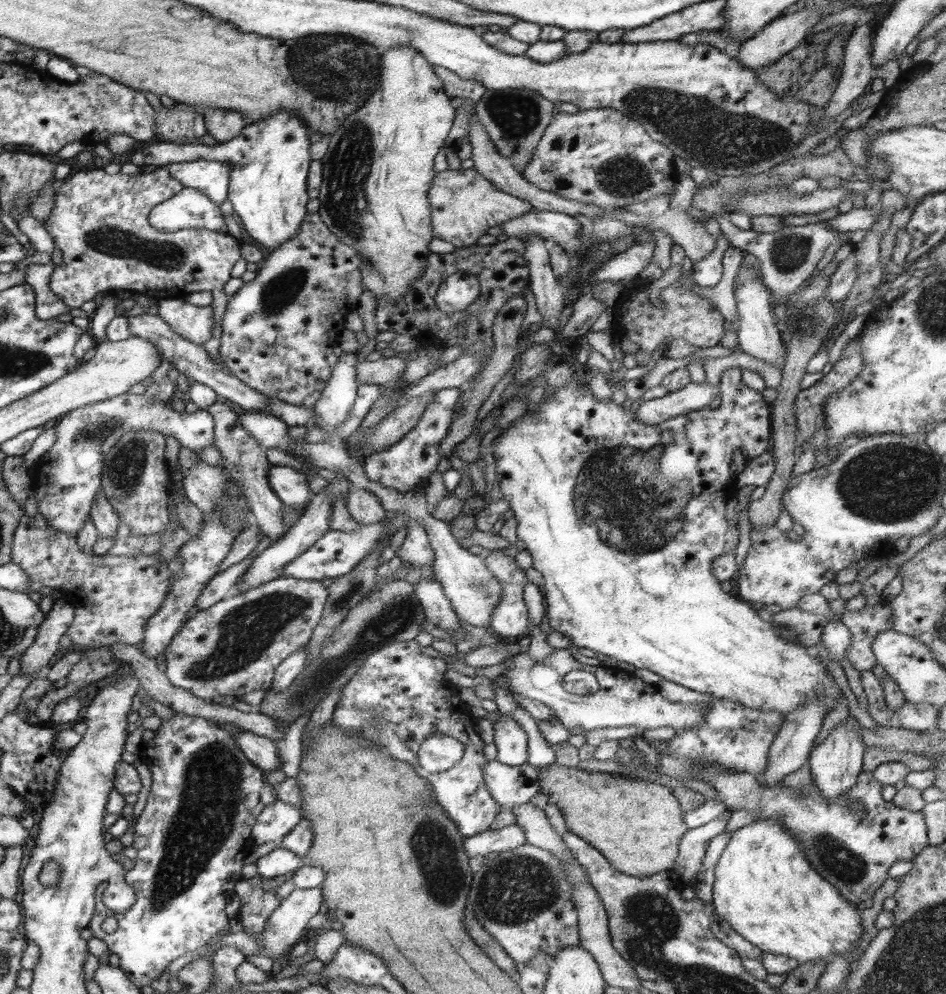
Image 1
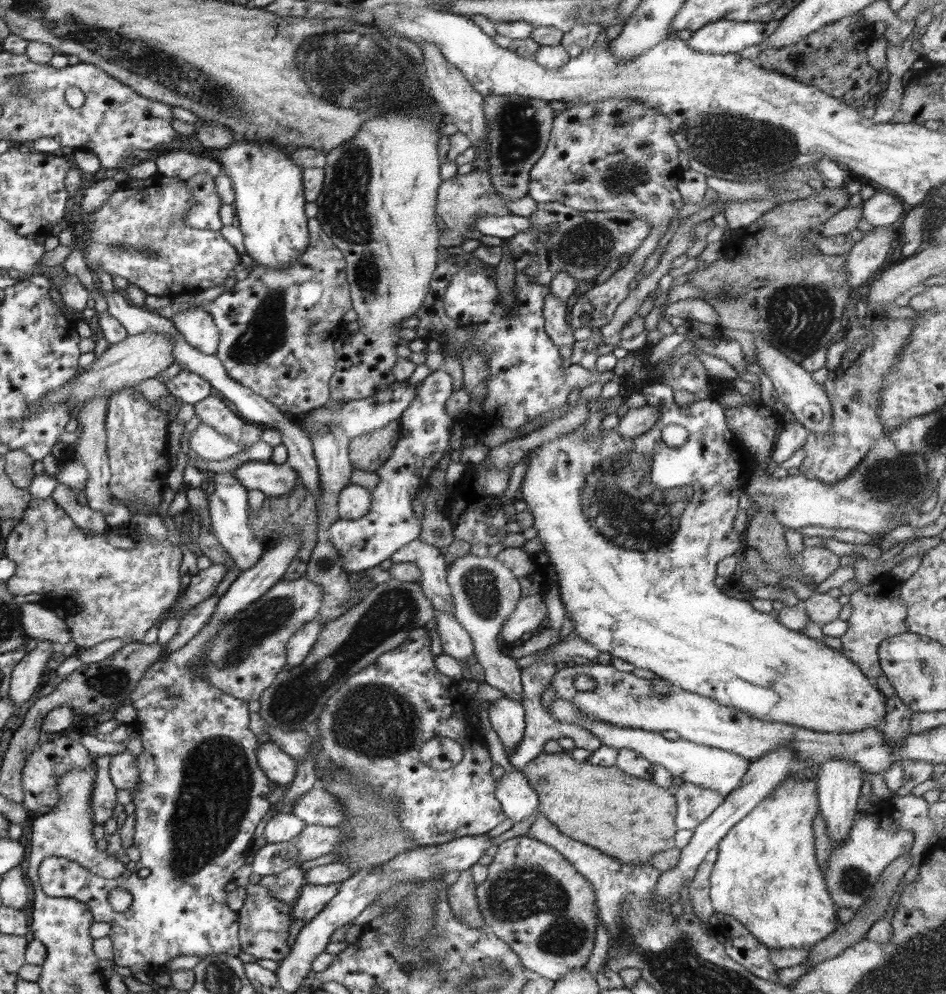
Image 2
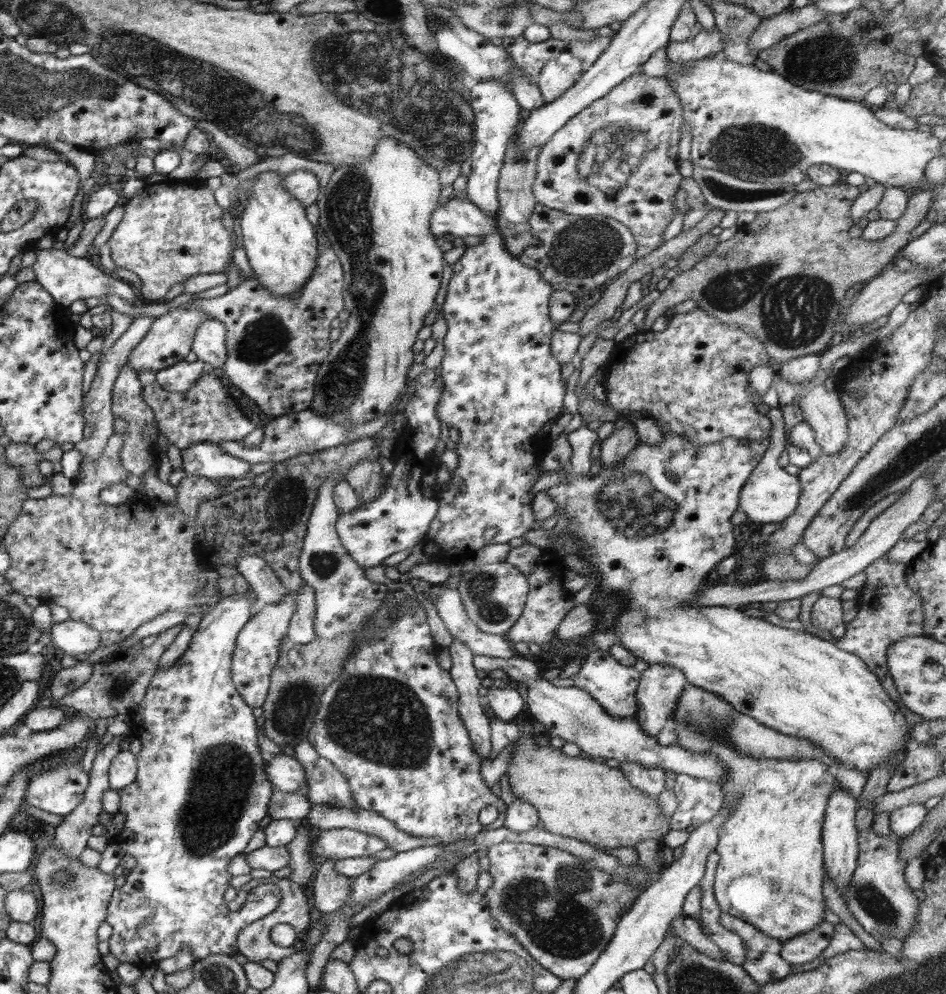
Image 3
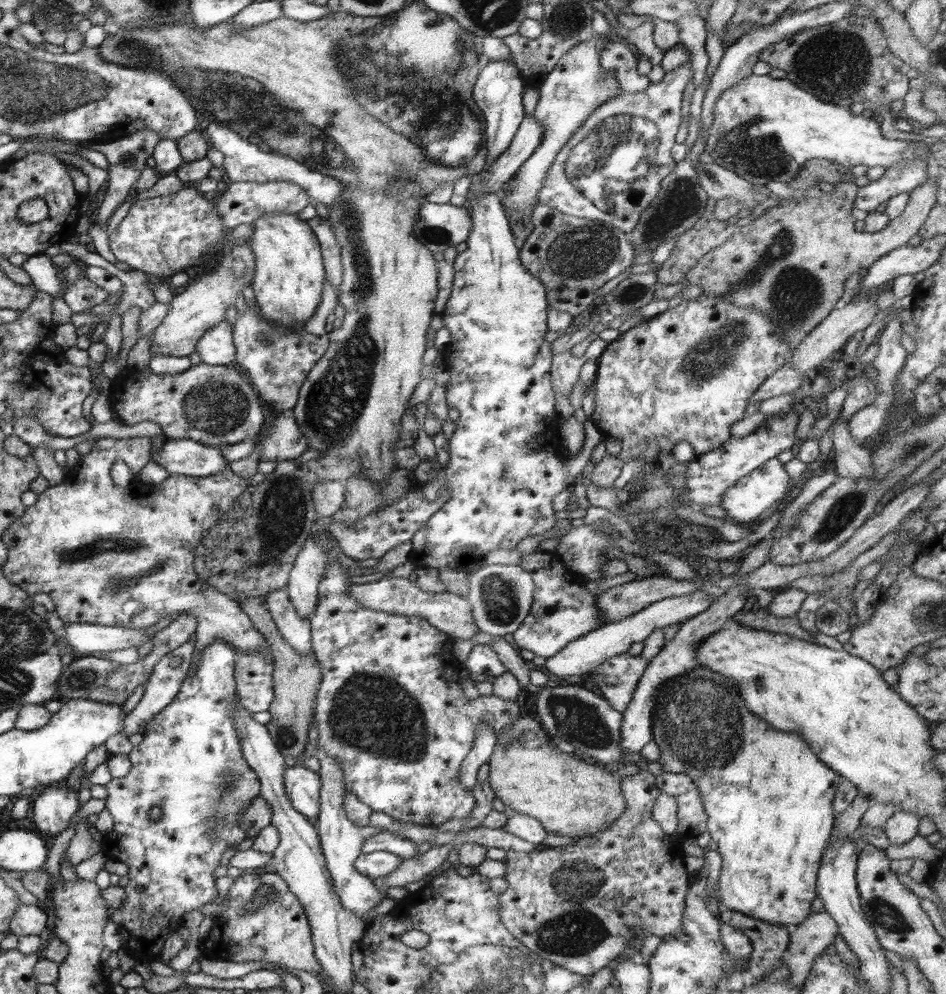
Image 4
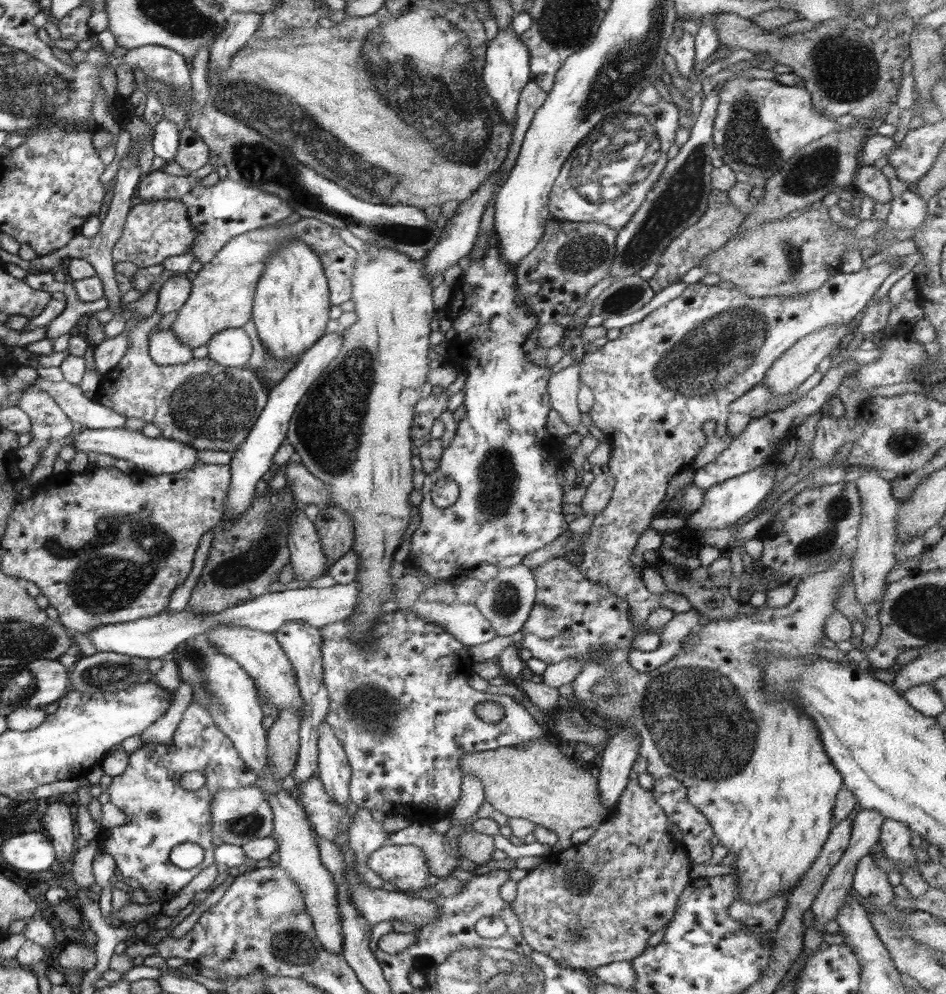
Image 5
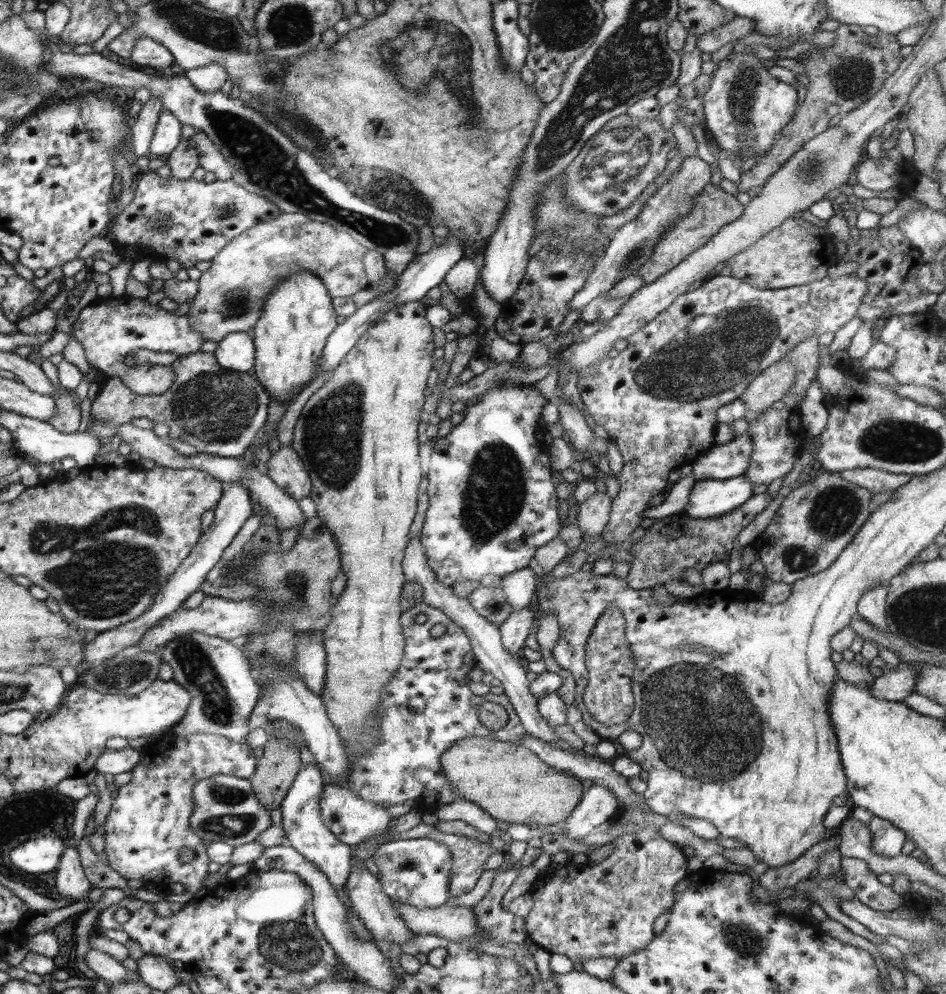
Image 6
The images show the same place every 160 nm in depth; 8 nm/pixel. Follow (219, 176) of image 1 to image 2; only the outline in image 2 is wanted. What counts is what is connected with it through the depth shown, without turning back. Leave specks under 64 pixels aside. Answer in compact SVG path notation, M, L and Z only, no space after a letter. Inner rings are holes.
M180 149L166 150L165 153L156 158L155 162L159 175L170 179L185 180L186 182L194 174L208 174L208 176L215 178L220 172L223 173L219 162L204 156L196 157L196 155Z

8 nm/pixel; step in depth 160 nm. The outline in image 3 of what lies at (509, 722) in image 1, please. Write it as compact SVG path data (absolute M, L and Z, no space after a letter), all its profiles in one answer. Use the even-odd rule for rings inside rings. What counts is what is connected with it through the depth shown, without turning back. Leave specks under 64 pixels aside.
M518 685L511 688L489 688L486 698L496 718L508 722L525 709L526 693Z

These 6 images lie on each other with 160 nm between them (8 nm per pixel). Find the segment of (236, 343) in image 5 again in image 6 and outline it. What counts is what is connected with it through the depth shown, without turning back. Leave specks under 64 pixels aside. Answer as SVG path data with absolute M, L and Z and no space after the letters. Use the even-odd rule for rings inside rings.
M246 332L227 334L213 352L224 368L235 372L252 372L255 363L253 337Z

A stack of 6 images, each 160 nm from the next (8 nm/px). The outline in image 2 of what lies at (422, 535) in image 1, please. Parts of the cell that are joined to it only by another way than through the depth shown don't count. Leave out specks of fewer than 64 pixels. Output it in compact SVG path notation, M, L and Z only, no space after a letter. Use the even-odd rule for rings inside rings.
M415 538L390 557L393 564L414 563L421 572L420 588L435 611L454 613L452 589L447 581L443 551Z

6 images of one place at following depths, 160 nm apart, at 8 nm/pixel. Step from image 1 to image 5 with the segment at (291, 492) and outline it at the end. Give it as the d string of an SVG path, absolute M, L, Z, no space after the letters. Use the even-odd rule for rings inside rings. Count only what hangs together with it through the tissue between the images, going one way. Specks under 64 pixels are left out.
M111 428L110 430L85 429L78 434L71 434L75 450L80 452L100 452L110 454L116 459L122 458L134 462L136 468L150 475L172 474L181 470L191 469L198 464L196 448L177 440L168 440L162 436L146 437L142 431L134 432L126 428Z

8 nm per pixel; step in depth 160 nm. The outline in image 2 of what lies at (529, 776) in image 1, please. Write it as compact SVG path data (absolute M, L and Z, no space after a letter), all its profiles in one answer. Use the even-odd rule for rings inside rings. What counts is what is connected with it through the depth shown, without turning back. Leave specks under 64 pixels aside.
M513 767L496 784L495 797L501 802L502 812L512 822L522 822L539 809L538 793L520 768Z

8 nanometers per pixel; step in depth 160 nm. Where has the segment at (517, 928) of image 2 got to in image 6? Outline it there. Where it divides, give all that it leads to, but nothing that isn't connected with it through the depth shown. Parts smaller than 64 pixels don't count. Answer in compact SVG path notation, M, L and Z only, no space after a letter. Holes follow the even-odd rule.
M633 802L632 805L629 805L628 808L620 808L610 821L611 825L608 828L609 830L616 830L623 828L632 824L646 824L646 827L640 829L640 831L627 833L624 835L622 833L621 837L614 839L614 841L608 844L614 844L614 851L602 862L597 863L595 866L592 866L590 861L587 864L574 864L571 861L568 861L566 865L555 864L554 869L551 869L549 872L546 872L546 876L540 876L534 883L534 886L530 889L528 894L532 895L532 900L534 904L529 914L526 916L525 927L528 938L532 940L538 946L549 950L550 953L560 954L567 956L573 962L582 962L589 958L600 958L600 957L620 957L626 956L627 954L635 953L636 951L642 950L654 937L655 932L653 931L653 924L655 920L660 918L661 914L670 910L671 906L674 904L674 892L676 892L676 886L678 882L682 881L687 875L687 857L682 852L682 849L675 845L673 842L670 842L668 839L665 839L659 833L659 826L668 822L668 816L658 814L652 810L645 810L641 808L641 802Z

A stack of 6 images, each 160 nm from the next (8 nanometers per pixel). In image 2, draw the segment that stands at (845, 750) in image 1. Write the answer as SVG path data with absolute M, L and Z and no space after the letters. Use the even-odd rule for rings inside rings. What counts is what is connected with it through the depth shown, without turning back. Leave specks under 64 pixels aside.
M834 759L822 763L815 767L816 776L814 780L817 784L817 797L819 802L819 813L826 822L828 838L832 844L843 842L850 834L854 817L856 814L857 802L861 797L861 786L863 780L863 770L854 765L852 761L842 761Z

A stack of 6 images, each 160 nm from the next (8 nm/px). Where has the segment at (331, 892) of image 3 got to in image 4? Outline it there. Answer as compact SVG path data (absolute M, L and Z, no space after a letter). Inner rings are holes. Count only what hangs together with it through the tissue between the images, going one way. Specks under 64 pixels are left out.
M319 753L317 756L320 761L320 770L317 772L321 778L321 789L319 796L320 812L317 822L317 833L321 842L321 849L326 861L326 866L332 877L332 886L336 894L340 897L341 905L356 916L362 917L367 912L380 904L387 894L382 894L376 886L373 879L359 872L354 866L355 860L363 853L362 847L364 841L373 834L383 831L376 825L368 825L365 828L356 826L348 817L344 808L345 787L344 773L340 761L324 756Z

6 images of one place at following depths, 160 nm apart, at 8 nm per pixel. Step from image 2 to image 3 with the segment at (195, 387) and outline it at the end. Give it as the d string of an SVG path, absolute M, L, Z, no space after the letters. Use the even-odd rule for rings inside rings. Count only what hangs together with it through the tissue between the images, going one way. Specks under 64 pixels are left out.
M198 359L194 362L184 360L155 372L155 377L157 383L169 391L184 392L197 384L208 371L215 372L216 368Z

